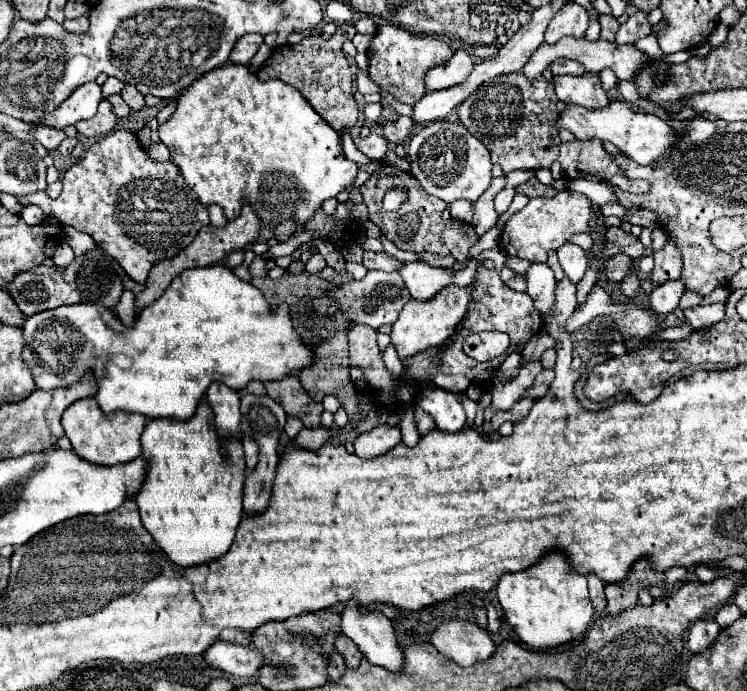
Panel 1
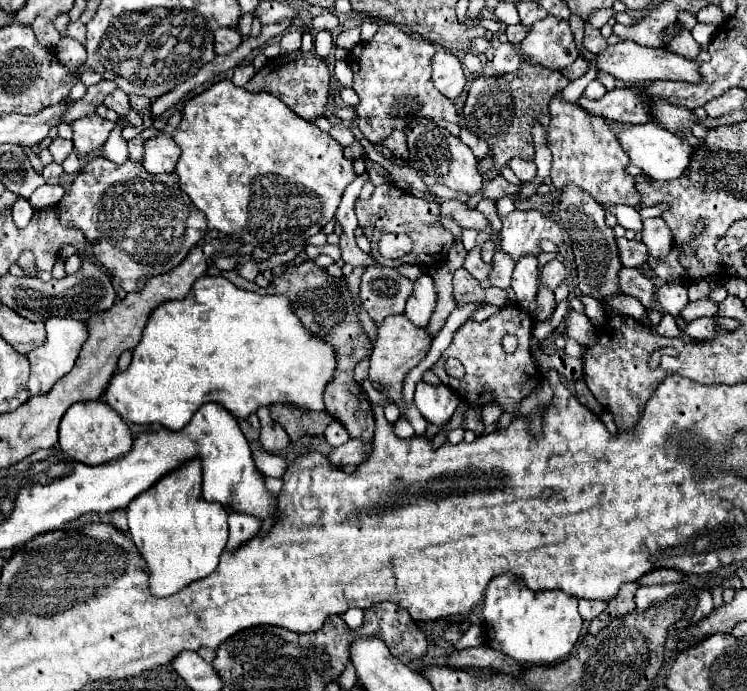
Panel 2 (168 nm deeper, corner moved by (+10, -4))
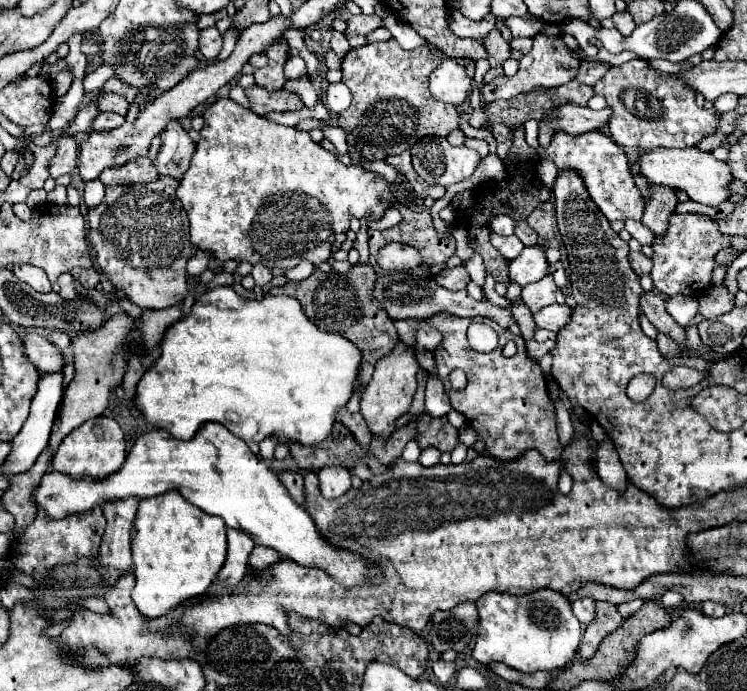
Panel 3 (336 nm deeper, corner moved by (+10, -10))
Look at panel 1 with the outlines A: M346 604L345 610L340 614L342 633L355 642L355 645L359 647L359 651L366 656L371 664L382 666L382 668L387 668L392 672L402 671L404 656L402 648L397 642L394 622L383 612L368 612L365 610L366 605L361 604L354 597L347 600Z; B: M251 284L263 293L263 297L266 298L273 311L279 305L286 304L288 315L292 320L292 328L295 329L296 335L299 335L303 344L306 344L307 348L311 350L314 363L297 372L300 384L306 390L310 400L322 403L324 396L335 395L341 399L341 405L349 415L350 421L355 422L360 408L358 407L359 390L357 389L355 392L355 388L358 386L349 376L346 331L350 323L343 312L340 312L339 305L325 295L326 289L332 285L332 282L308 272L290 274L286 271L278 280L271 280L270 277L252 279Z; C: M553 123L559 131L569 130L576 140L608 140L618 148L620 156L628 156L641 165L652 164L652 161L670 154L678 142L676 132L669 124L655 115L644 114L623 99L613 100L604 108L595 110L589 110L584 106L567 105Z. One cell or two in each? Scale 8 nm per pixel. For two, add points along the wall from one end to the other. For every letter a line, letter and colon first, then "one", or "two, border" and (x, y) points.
A: one
B: one
C: one

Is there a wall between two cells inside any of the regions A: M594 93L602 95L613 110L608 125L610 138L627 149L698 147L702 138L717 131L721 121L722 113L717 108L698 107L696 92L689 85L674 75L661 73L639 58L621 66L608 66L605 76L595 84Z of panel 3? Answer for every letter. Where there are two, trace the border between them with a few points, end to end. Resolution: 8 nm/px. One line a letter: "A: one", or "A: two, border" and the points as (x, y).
A: one

